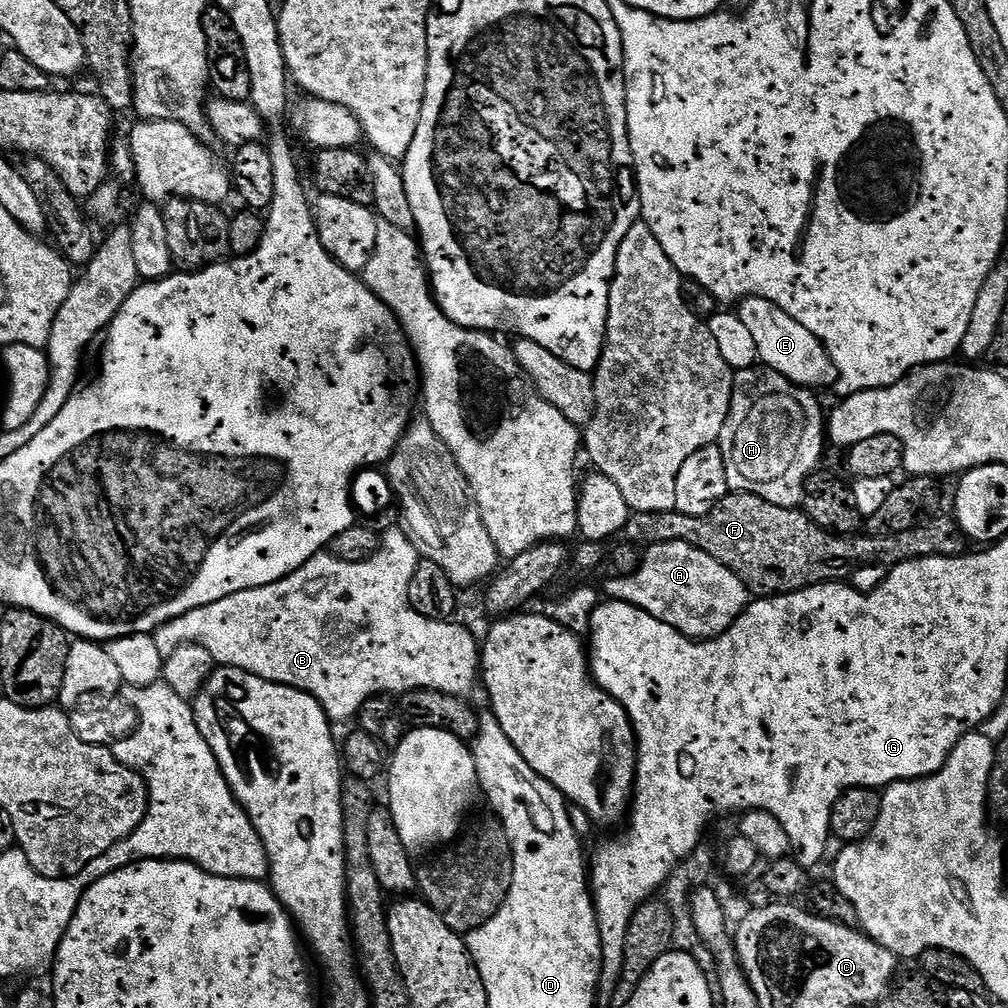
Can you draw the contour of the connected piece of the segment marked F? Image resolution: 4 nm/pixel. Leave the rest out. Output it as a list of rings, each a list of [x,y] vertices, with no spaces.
[[[729,491],[721,498],[708,516],[690,517],[687,514],[670,512],[632,512],[628,517],[622,533],[623,539],[647,550],[666,542],[686,542],[722,562],[748,587],[753,597],[785,596],[788,592],[797,592],[810,588],[813,584],[834,584],[851,581],[851,576],[859,568],[868,568],[871,564],[885,564],[891,570],[902,562],[910,562],[918,558],[934,558],[935,556],[963,556],[969,551],[970,544],[960,531],[951,515],[937,514],[931,520],[914,526],[914,530],[888,532],[887,534],[849,534],[838,536],[835,532],[827,532],[819,528],[813,520],[800,508],[784,508],[776,502],[766,502],[766,498],[758,498],[749,492]]]

